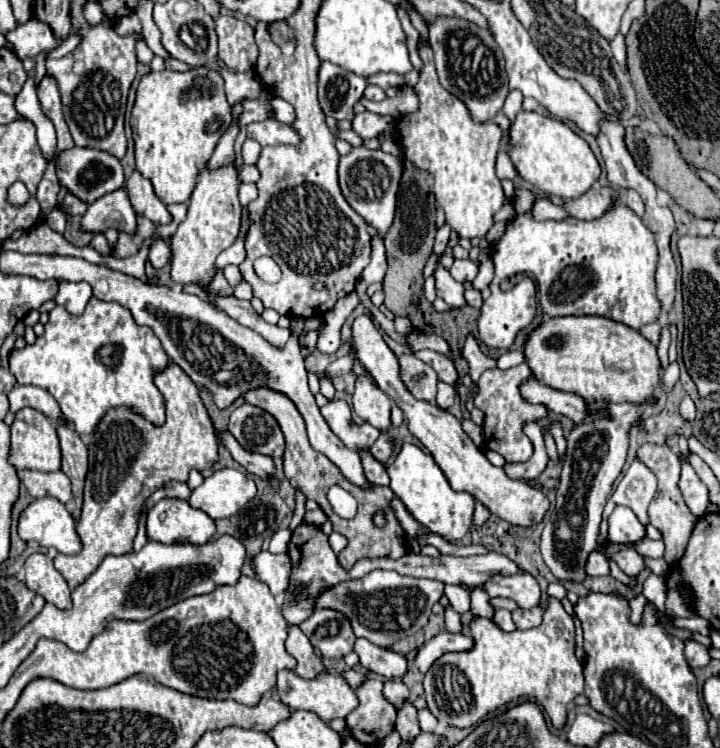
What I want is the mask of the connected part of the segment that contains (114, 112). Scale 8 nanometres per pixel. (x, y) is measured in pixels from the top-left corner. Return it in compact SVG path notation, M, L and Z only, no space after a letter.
M102 25L78 33L82 35L82 43L62 59L48 59L46 69L58 81L64 119L70 127L74 143L78 147L100 149L122 159L126 153L126 137L124 137L126 97L128 87L132 85L136 75L136 59L134 59L136 35L120 37L114 33L114 29L104 29Z

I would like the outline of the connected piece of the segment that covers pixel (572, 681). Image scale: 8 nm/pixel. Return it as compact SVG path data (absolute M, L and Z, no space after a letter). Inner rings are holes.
M548 599L544 619L534 629L506 633L492 619L474 619L468 629L474 639L472 649L442 655L424 677L424 699L432 715L444 725L472 727L490 711L522 697L538 701L546 709L552 727L562 729L566 723L566 703L582 693L584 675L582 663L576 657L574 619L562 609L560 601ZM496 695L500 695L500 705Z

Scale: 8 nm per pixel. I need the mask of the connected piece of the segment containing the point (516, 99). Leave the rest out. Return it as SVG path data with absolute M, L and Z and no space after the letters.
M512 89L512 91L508 93L508 97L506 97L506 101L504 101L502 111L504 111L504 115L506 115L508 119L514 119L520 109L522 109L522 95L520 95L520 91Z

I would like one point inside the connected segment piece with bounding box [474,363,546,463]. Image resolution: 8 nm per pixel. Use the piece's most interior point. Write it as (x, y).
(499, 398)

